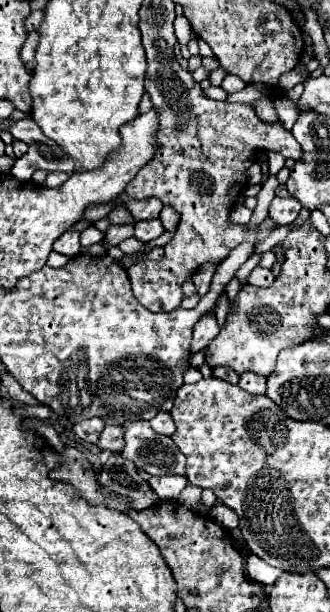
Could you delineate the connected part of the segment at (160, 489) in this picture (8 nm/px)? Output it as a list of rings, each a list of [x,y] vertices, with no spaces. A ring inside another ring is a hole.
[[[150,477],[148,479],[150,489],[160,497],[160,501],[176,501],[180,491],[188,485],[184,477]]]

